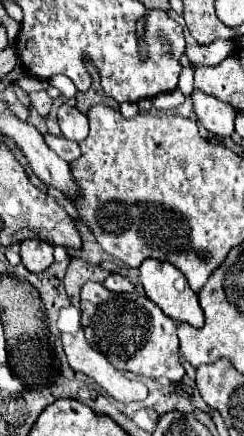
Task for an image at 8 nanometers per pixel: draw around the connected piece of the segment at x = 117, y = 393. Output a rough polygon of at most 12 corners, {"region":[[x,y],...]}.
{"region":[[82,330],[62,334],[70,368],[114,400],[144,400],[144,382],[128,380],[88,344]]}

